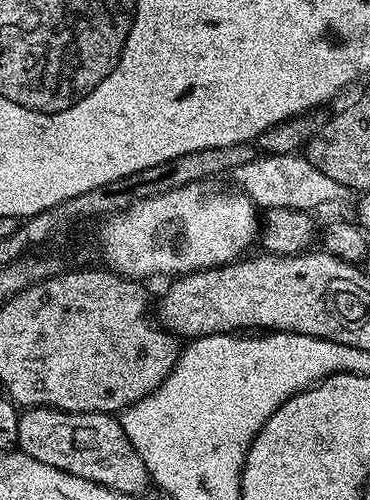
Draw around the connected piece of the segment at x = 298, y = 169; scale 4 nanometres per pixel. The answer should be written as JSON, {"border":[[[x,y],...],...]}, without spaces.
{"border":[[[259,154],[248,165],[240,165],[232,172],[233,182],[238,190],[250,196],[255,207],[266,211],[292,209],[293,211],[313,212],[313,207],[325,203],[338,203],[348,195],[348,190],[339,181],[334,181],[325,173],[320,173],[301,154],[263,155]]]}

